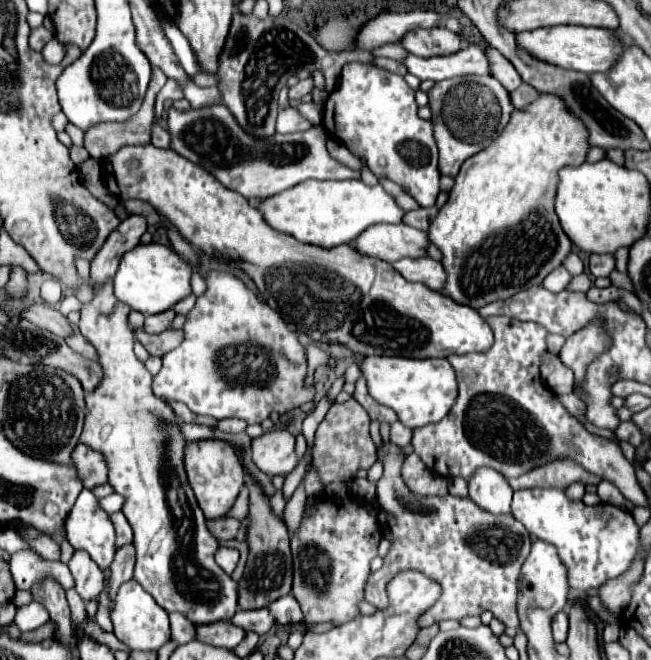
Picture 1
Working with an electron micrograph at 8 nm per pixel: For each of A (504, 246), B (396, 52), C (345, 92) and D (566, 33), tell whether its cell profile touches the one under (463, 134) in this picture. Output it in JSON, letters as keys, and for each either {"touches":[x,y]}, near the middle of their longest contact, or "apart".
{"A":{"touches":[485,146]},"B":"apart","C":{"touches":[436,146]},"D":"apart"}

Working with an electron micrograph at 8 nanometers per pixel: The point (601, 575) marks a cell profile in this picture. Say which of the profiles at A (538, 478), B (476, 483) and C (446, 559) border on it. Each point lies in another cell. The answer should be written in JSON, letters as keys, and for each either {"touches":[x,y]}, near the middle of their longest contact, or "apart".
{"A":{"touches":[540,487]},"B":{"touches":[511,500]},"C":{"touches":[522,524]}}

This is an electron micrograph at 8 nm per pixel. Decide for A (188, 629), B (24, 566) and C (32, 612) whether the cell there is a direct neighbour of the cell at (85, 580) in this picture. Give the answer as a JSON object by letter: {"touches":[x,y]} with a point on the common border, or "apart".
{"A":"apart","B":{"touches":[72,575]},"C":"apart"}

